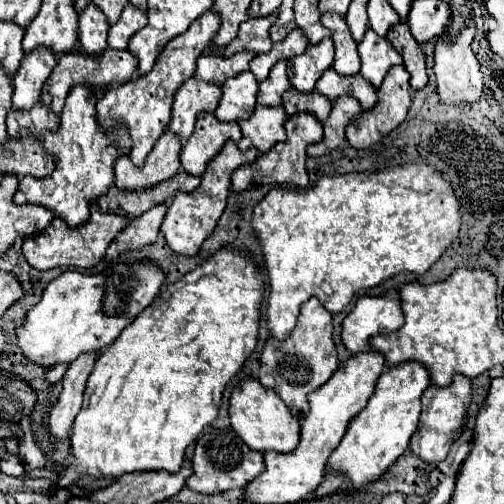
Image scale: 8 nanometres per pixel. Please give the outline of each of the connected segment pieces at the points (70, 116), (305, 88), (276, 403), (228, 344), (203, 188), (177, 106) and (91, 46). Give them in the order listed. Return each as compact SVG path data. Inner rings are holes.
M78 85L70 91L68 101L64 105L64 113L60 115L60 125L56 133L44 133L42 145L54 157L56 169L52 175L44 179L22 177L18 183L18 191L14 195L16 205L34 203L42 205L54 213L54 217L64 219L70 229L84 225L90 219L90 205L108 193L114 185L114 161L122 155L128 155L128 133L118 129L116 133L102 133L96 123L96 95L92 89Z
M332 39L320 41L320 45L310 45L302 55L288 61L288 81L300 93L312 93L316 81L322 73L332 67L334 49Z
M242 379L240 385L234 387L230 397L230 423L242 441L258 453L292 453L300 443L300 423L290 415L282 399L272 389L262 387L258 379Z
M232 247L220 249L178 283L164 287L160 295L162 297L148 305L96 359L86 383L82 411L76 415L70 433L72 461L58 479L60 487L76 485L84 475L92 475L94 479L118 479L136 471L164 469L176 473L186 459L186 449L196 441L202 429L218 417L224 387L254 351L262 279L256 265L244 253Z
M228 141L222 147L222 151L216 155L216 159L210 161L206 173L202 175L200 187L194 193L176 193L176 197L172 199L172 205L168 207L166 219L162 223L162 233L166 237L166 243L170 245L170 249L174 253L192 257L200 251L200 245L210 237L210 233L214 231L214 227L226 207L226 197L230 191L230 175L244 163L256 161L256 157L258 157L258 151L254 147L240 151L234 141Z
M188 79L178 93L174 95L174 107L172 107L172 121L168 125L168 131L178 135L182 141L186 141L194 131L194 121L198 113L206 111L212 113L218 107L220 101L220 87L214 83Z
M88 5L88 9L84 9L84 13L80 15L80 23L78 23L78 39L86 55L96 57L106 51L108 29L110 25L100 13L100 9L94 5Z

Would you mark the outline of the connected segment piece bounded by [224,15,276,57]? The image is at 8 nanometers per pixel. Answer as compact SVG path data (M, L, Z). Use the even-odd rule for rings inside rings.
M276 15L244 21L240 25L236 39L224 49L224 57L232 57L240 51L252 51L256 55L268 53L268 49L272 49L272 41L270 41L268 31L270 31L274 21L276 21Z

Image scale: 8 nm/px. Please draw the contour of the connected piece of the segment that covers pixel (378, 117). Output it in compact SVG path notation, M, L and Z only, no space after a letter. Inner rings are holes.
M392 67L392 71L388 71L388 75L384 77L384 83L378 89L378 103L376 107L368 113L360 113L360 117L354 119L354 123L346 129L346 139L348 143L362 151L362 149L370 149L372 145L378 145L392 129L396 129L404 119L406 113L410 109L410 85L408 85L408 71L404 67Z

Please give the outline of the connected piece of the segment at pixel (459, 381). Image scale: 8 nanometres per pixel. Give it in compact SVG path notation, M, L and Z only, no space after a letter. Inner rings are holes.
M460 375L454 377L450 387L440 389L440 387L430 385L424 391L420 425L418 425L416 433L412 435L412 439L410 439L410 451L414 455L418 455L426 463L438 463L438 461L446 459L446 455L450 451L450 445L452 445L456 433L462 427L462 421L464 421L464 415L466 415L466 407L470 405L470 393L472 393L470 379L468 377L460 377Z

